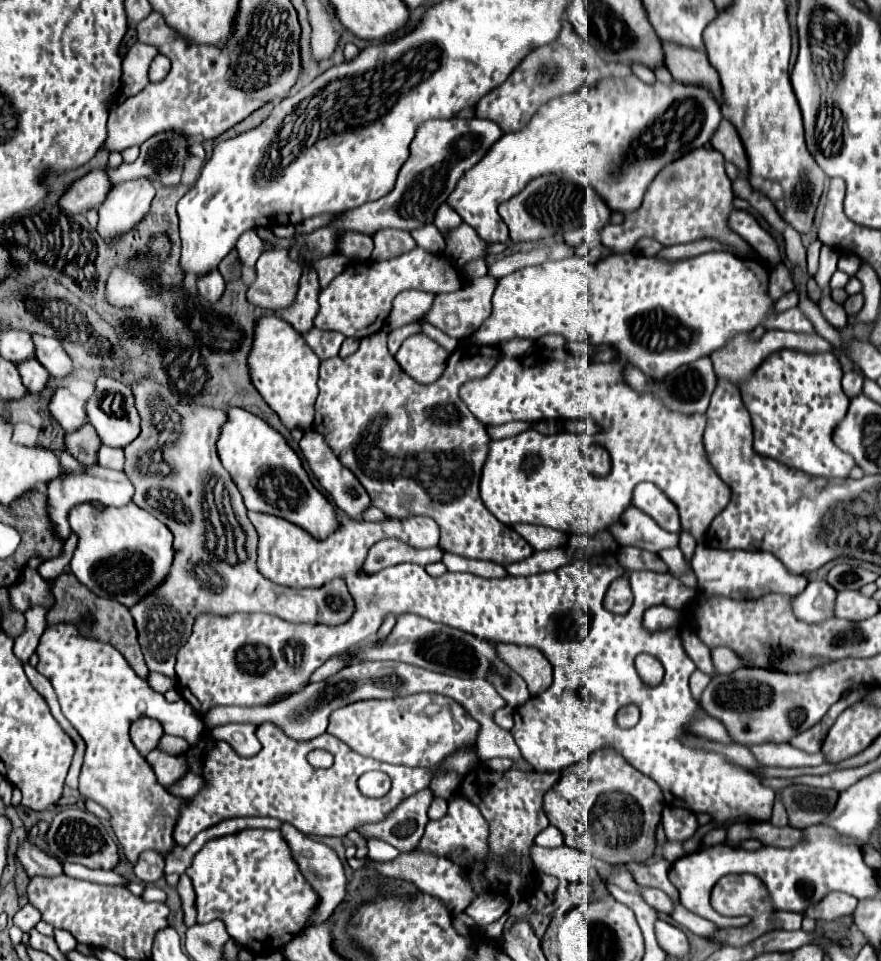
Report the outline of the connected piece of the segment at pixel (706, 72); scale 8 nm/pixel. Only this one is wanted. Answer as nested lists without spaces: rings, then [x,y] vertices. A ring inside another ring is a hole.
[[[662,41],[662,49],[666,51],[664,67],[670,75],[680,83],[694,83],[708,87],[716,99],[722,103],[722,89],[716,69],[708,63],[708,55],[704,51],[694,51],[690,47],[678,47],[676,43]]]

